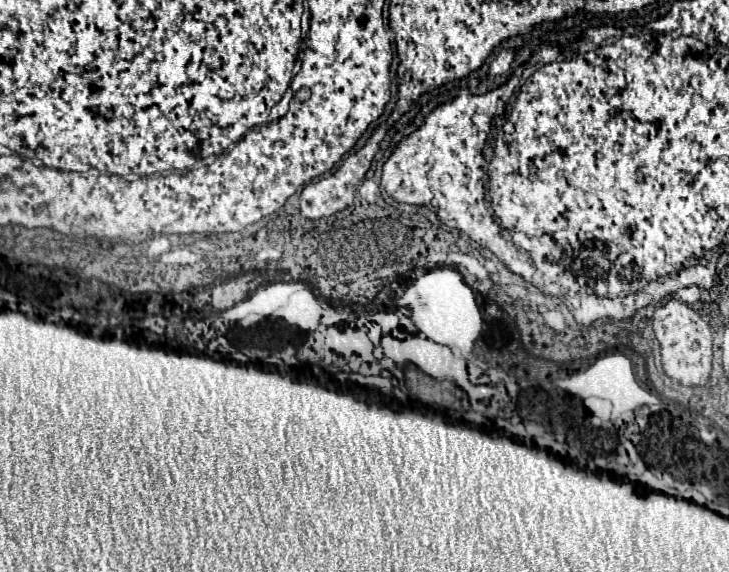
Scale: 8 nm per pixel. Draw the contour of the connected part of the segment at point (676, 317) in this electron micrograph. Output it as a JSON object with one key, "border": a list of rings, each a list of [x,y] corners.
{"border":[[[671,298],[655,310],[653,330],[661,344],[661,358],[667,376],[681,384],[705,384],[711,372],[711,326],[685,302]]]}

